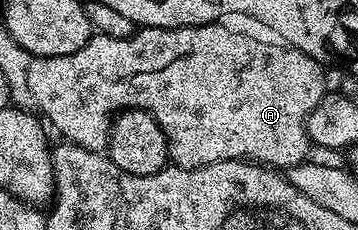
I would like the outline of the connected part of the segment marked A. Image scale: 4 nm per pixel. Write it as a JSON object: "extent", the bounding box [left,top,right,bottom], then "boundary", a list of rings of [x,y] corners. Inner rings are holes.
{"extent":[29,24,329,170],"boundary":[[[208,24],[206,26],[178,26],[172,30],[157,28],[156,26],[148,26],[146,28],[136,29],[135,34],[133,36],[129,36],[128,38],[114,38],[113,36],[105,36],[104,34],[95,34],[77,52],[69,52],[69,56],[45,56],[44,58],[32,57],[31,63],[29,64],[29,88],[31,91],[33,91],[33,100],[35,101],[35,106],[37,107],[38,113],[42,115],[42,117],[46,119],[48,123],[51,121],[52,124],[55,125],[61,133],[63,133],[62,137],[66,139],[66,141],[76,142],[76,144],[81,148],[89,148],[90,150],[103,152],[108,149],[109,143],[111,141],[111,123],[115,115],[125,110],[145,110],[147,113],[154,116],[154,118],[157,120],[157,124],[165,132],[165,136],[167,137],[167,153],[169,155],[170,161],[174,163],[174,165],[180,166],[180,168],[183,170],[201,168],[202,166],[208,166],[214,162],[224,162],[230,158],[250,160],[256,164],[262,164],[272,168],[290,168],[292,166],[296,166],[297,164],[301,164],[302,162],[308,161],[309,139],[307,136],[307,118],[316,108],[318,102],[323,98],[323,95],[326,94],[329,90],[329,85],[327,85],[327,74],[325,71],[323,71],[323,69],[325,69],[324,63],[319,62],[316,58],[309,56],[305,52],[301,52],[300,50],[295,49],[293,46],[286,44],[278,44],[279,46],[274,46],[274,44],[271,42],[262,42],[261,39],[254,38],[254,36],[251,34],[242,34],[242,32],[239,30],[230,30],[229,27],[223,25],[227,24]]]}

